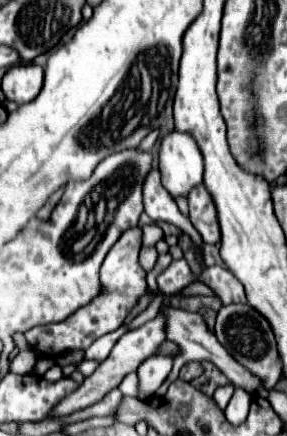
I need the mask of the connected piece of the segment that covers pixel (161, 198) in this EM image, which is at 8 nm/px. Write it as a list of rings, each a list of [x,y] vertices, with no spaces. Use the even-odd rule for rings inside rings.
[[[153,168],[153,172],[149,172],[145,184],[143,184],[143,204],[145,204],[145,212],[149,214],[151,220],[159,222],[171,222],[177,228],[181,228],[183,233],[189,234],[193,238],[193,242],[197,246],[201,246],[201,236],[197,236],[197,230],[191,226],[189,218],[185,218],[175,200],[169,196],[169,192],[165,192],[163,184],[161,184],[161,174],[157,168]]]

